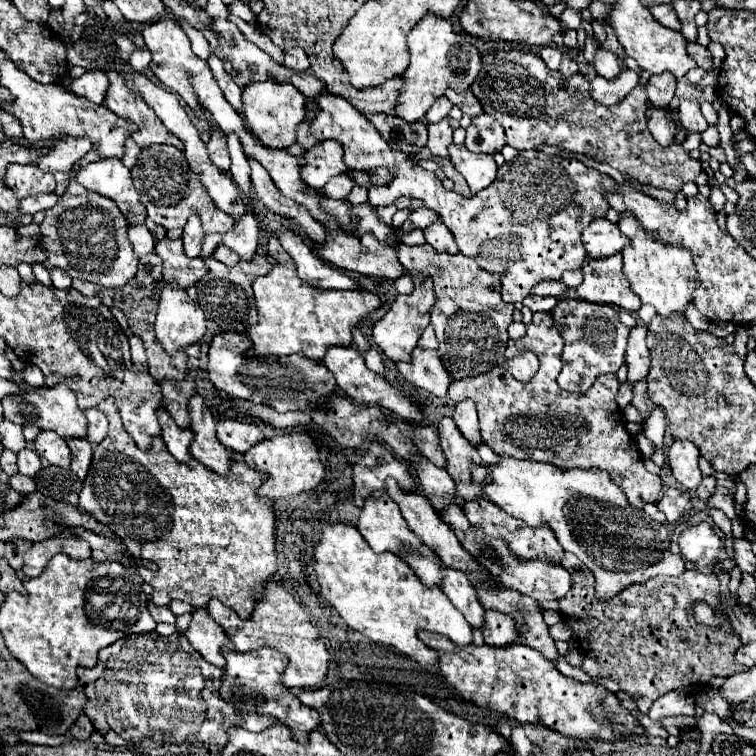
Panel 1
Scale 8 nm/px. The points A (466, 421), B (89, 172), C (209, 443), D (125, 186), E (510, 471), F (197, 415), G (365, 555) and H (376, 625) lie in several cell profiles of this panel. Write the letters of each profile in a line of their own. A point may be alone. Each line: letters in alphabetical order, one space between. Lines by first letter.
A
B D
C F
E
G H

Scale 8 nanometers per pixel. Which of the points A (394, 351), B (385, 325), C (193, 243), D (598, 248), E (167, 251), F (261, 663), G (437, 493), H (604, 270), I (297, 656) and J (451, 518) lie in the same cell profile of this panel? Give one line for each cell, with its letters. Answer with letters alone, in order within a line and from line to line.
A B
C
D
E
F
G
H
I
J

